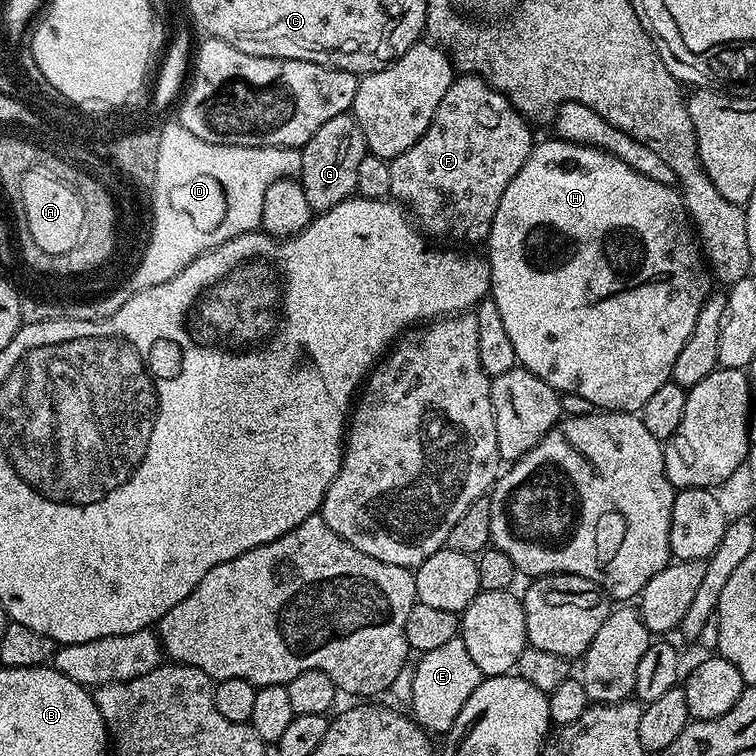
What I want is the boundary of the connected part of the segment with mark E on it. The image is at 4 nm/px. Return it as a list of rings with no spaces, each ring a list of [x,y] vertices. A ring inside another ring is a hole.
[[[459,636],[450,638],[443,646],[423,653],[414,664],[413,702],[411,715],[417,724],[429,734],[447,734],[454,726],[458,714],[462,714],[462,706],[466,706],[466,698],[474,694],[481,682],[478,666],[474,666],[474,658],[470,658],[466,650],[466,642]]]

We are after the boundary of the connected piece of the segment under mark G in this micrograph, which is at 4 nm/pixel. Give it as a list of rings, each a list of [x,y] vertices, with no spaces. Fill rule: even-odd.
[[[349,113],[330,118],[323,126],[314,130],[314,138],[300,149],[300,185],[304,188],[306,202],[310,202],[313,213],[329,212],[338,202],[348,199],[356,192],[358,166],[362,158],[369,155],[366,138],[355,117]]]

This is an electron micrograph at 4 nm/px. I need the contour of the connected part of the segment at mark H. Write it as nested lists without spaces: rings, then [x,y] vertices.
[[[559,138],[551,139],[541,144],[539,141],[533,147],[522,170],[518,170],[510,186],[506,186],[502,202],[498,202],[498,210],[486,241],[486,259],[492,275],[490,298],[498,306],[498,314],[502,314],[502,322],[506,325],[506,334],[510,334],[510,343],[514,345],[519,367],[530,370],[530,374],[542,378],[542,382],[559,393],[582,394],[582,398],[592,403],[593,409],[636,414],[646,398],[658,390],[658,386],[671,381],[674,358],[682,354],[682,346],[686,346],[686,338],[690,338],[694,322],[698,322],[698,310],[702,310],[708,301],[710,272],[698,247],[688,212],[684,209],[683,195],[675,187],[651,181],[626,162],[600,148]]]

